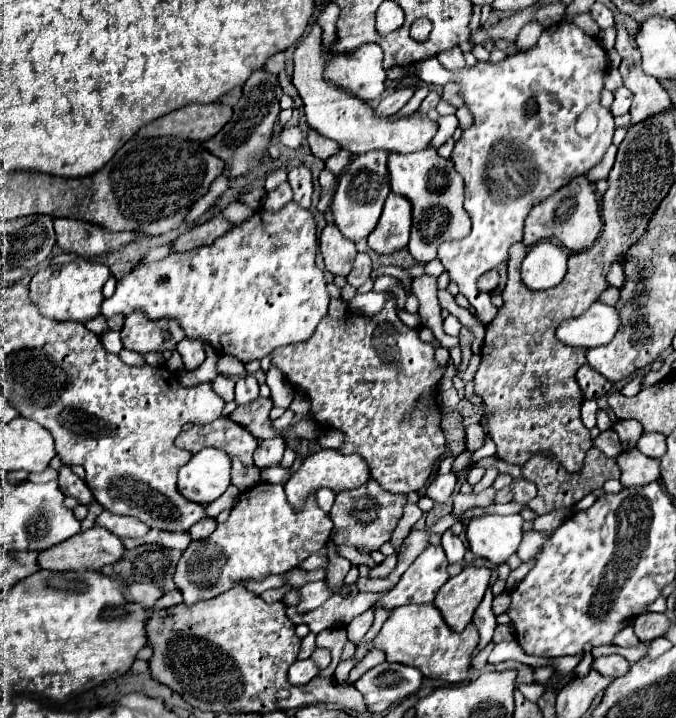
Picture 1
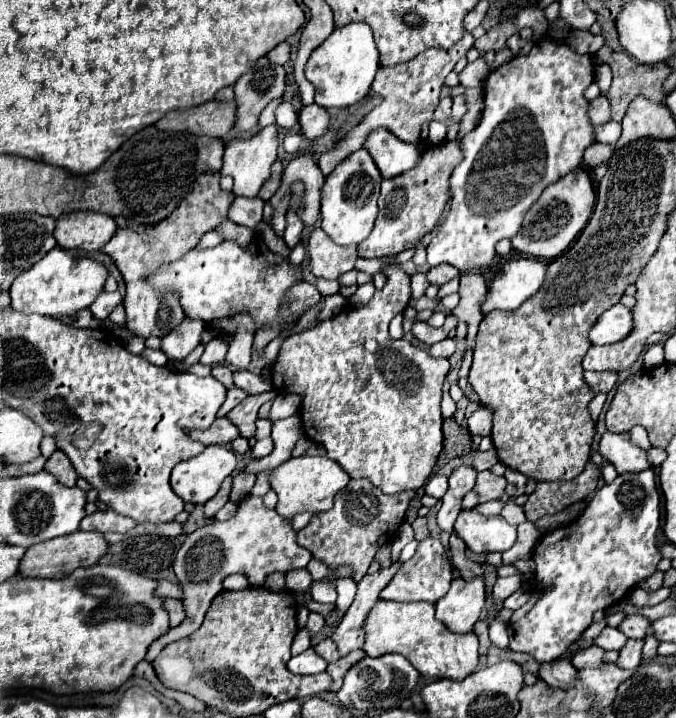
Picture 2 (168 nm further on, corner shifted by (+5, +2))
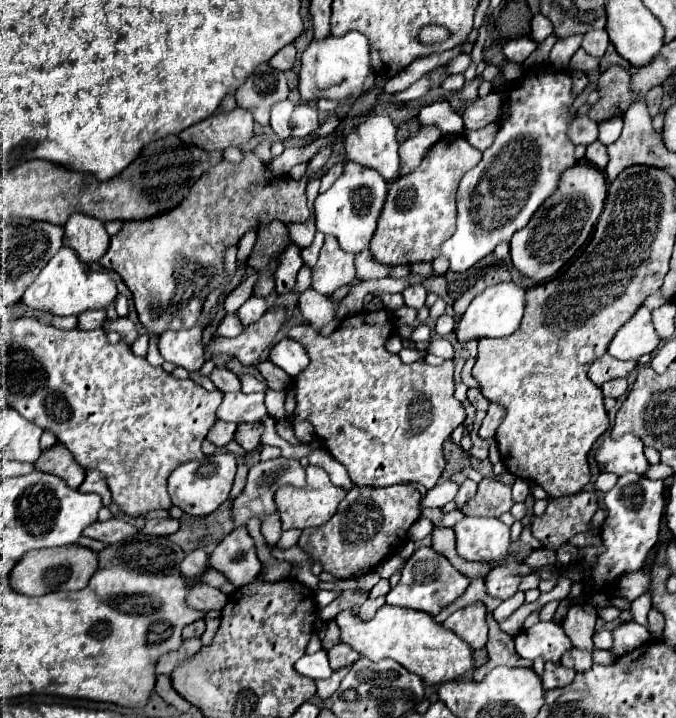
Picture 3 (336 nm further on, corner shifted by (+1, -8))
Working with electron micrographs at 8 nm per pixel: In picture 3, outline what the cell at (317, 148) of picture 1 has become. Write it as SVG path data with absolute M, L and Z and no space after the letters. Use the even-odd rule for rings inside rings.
M308 104L296 106L294 116L292 116L292 136L294 138L302 138L302 140L310 138L318 126L320 126L320 118L314 106L308 106Z

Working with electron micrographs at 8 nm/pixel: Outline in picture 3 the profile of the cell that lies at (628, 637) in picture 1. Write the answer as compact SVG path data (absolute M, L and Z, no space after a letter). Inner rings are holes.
M602 630L594 634L594 646L602 648L602 650L610 650L612 648L612 632L610 630Z

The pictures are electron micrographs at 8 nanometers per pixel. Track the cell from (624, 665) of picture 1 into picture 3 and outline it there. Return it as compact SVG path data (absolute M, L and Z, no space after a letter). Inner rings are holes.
M574 648L574 652L568 652L566 656L562 656L562 666L572 668L572 670L576 670L576 672L588 672L588 670L594 666L592 652Z

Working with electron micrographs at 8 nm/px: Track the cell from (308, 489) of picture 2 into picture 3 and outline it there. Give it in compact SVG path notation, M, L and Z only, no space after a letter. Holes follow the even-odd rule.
M308 466L306 468L306 484L302 488L292 486L292 484L284 484L274 494L276 508L278 508L280 520L282 520L282 530L290 530L290 528L302 530L308 526L320 526L322 522L326 522L334 516L334 512L344 496L346 496L346 490L340 486L334 486L324 468Z

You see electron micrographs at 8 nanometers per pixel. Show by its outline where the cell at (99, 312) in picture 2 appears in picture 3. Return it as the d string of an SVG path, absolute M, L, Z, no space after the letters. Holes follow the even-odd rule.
M94 310L94 312L84 312L82 316L78 316L78 328L82 330L92 330L92 328L102 328L102 324L106 322L106 310Z

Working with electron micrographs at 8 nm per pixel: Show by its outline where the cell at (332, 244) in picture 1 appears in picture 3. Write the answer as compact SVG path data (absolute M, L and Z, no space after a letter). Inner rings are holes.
M326 236L318 262L312 268L312 288L320 294L332 294L336 288L356 278L354 254L342 252L334 236Z

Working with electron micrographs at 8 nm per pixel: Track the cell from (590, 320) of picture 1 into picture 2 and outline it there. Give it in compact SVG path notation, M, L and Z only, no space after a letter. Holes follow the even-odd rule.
M616 304L610 310L606 310L598 318L598 322L592 326L590 342L594 342L596 346L614 344L614 342L620 342L622 338L626 338L626 334L630 334L632 328L634 328L632 310L628 310L622 304Z

